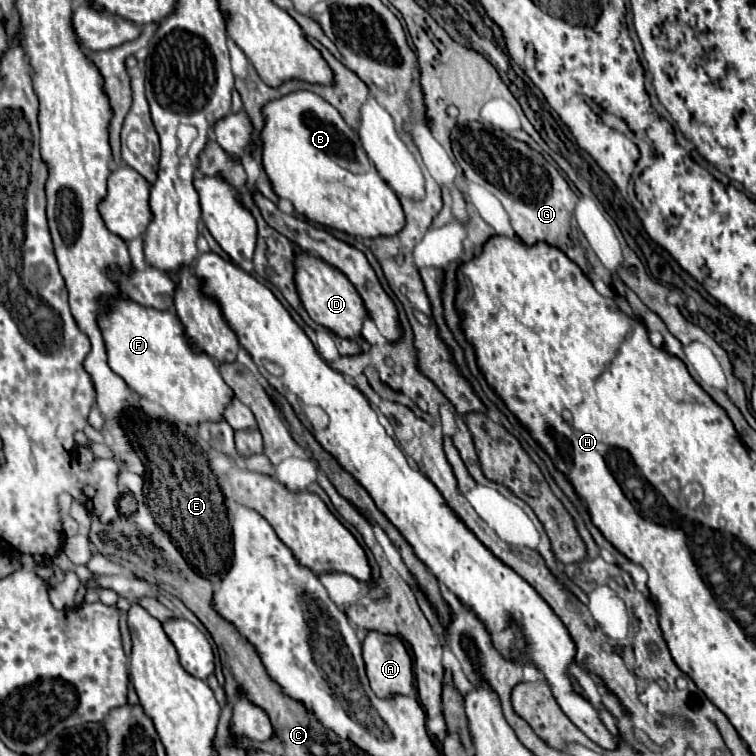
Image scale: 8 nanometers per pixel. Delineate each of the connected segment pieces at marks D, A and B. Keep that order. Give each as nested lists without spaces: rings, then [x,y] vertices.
[[[300,253],[294,261],[296,265],[296,287],[300,293],[300,299],[308,311],[308,315],[322,327],[330,329],[338,337],[344,339],[362,339],[362,323],[368,317],[368,309],[354,289],[354,285],[348,281],[344,273],[334,269],[322,259],[316,259],[308,253]]]
[[[372,631],[372,633],[366,633],[362,639],[362,653],[364,653],[364,663],[366,663],[370,687],[378,697],[390,699],[394,695],[410,695],[414,691],[412,659],[410,659],[402,641],[398,641],[396,637]]]
[[[296,91],[278,101],[270,101],[270,105],[264,109],[264,115],[266,127],[262,131],[262,161],[278,197],[292,201],[294,209],[308,221],[344,231],[352,237],[378,239],[392,237],[402,231],[406,219],[396,193],[390,189],[390,185],[386,185],[386,181],[382,181],[380,173],[374,169],[374,163],[366,157],[358,135],[346,125],[342,115],[330,103],[312,91]]]

